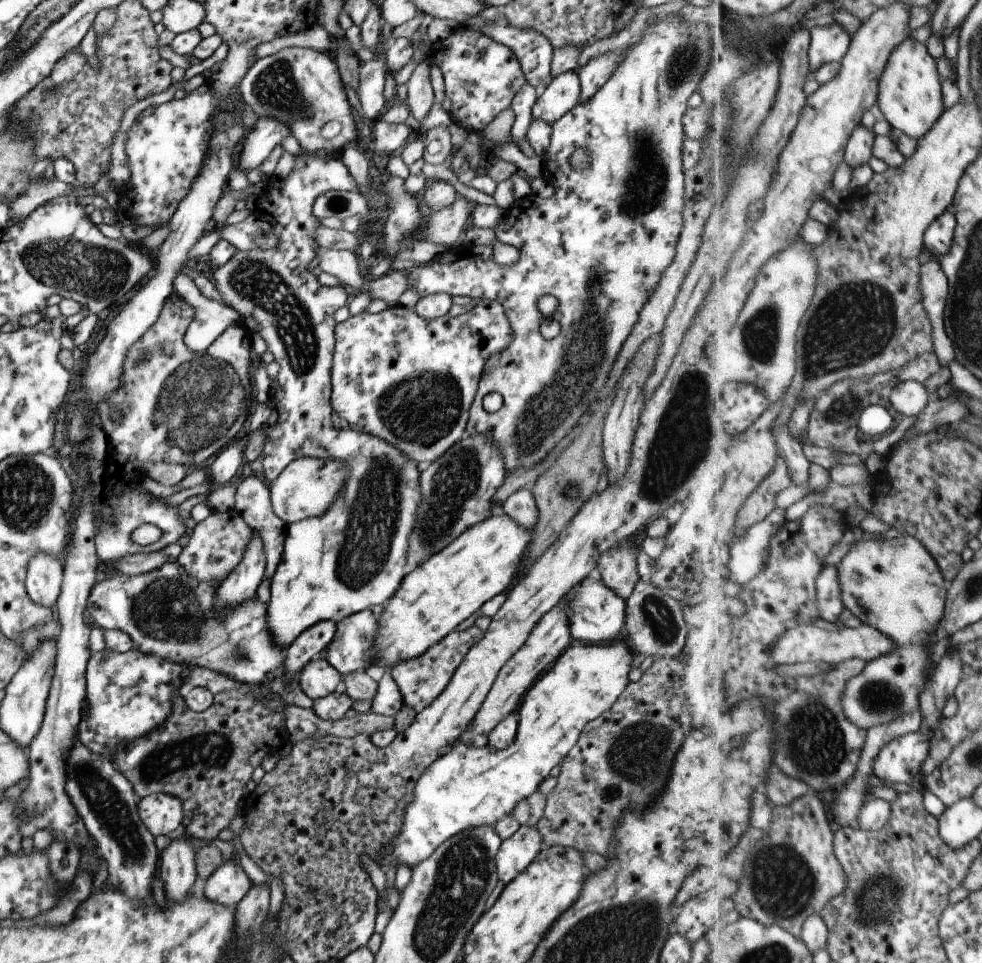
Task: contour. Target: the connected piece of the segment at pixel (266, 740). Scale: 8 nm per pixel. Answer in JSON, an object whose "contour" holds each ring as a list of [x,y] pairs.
{"contour":[[[242,690],[219,692],[213,695],[213,703],[208,710],[197,713],[186,706],[183,694],[179,691],[172,694],[172,714],[146,736],[120,744],[112,762],[130,781],[138,800],[154,793],[178,797],[183,806],[182,830],[208,845],[232,822],[243,798],[244,786],[252,780],[252,772],[268,755],[278,753],[290,740],[289,737],[286,716],[264,706],[264,700],[260,702],[256,694]]]}

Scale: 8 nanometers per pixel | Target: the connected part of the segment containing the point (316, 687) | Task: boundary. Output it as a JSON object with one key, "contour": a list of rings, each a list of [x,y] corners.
{"contour":[[[314,657],[299,672],[299,685],[312,700],[342,689],[343,675],[324,658]]]}

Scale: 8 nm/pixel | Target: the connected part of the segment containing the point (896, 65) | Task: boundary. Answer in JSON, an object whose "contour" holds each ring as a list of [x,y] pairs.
{"contour":[[[910,37],[894,51],[889,67],[881,82],[881,96],[877,110],[890,120],[898,132],[922,140],[933,130],[946,112],[943,91],[944,78],[938,66],[938,60],[930,54],[926,42]]]}

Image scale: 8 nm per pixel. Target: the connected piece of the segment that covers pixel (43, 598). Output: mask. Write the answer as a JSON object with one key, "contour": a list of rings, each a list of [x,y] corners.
{"contour":[[[36,554],[26,570],[25,586],[30,600],[54,610],[62,588],[62,560],[52,554]]]}

